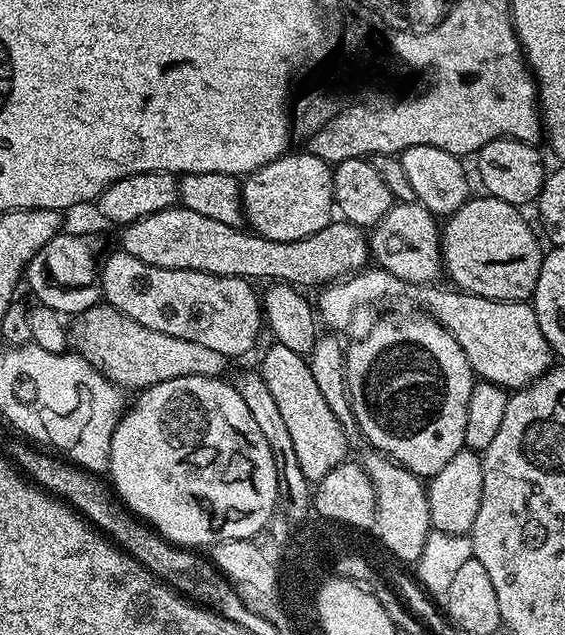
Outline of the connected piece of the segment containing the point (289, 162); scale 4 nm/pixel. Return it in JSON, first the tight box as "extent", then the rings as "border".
{"extent":[240,151,335,243],"border":[[[286,151],[282,157],[259,167],[240,182],[241,203],[248,228],[279,243],[291,243],[323,231],[335,220],[333,170],[328,161],[307,151]]]}

